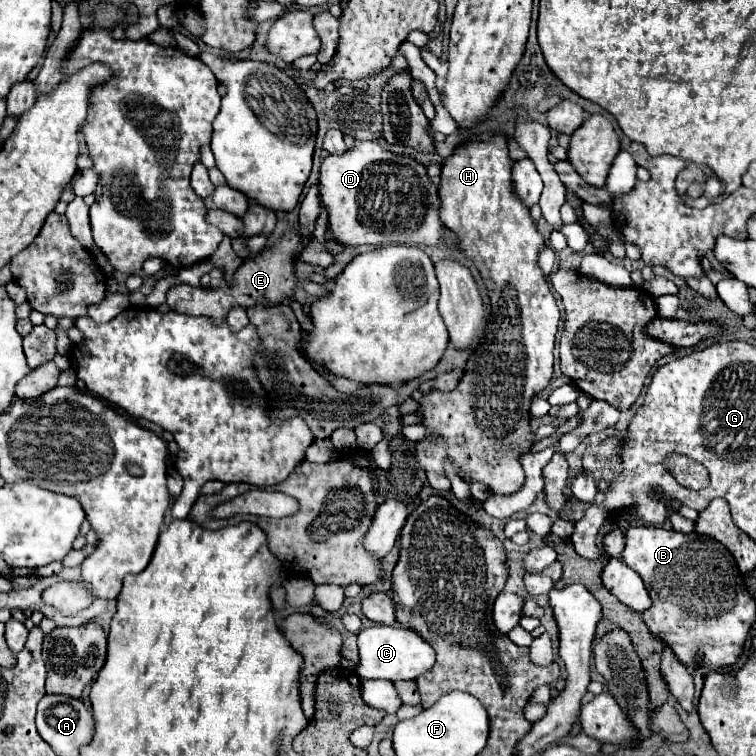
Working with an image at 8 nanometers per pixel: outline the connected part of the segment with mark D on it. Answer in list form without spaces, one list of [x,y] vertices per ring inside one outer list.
[[[356,141],[356,145],[352,149],[346,149],[346,153],[328,155],[322,161],[322,167],[320,167],[320,199],[322,199],[322,205],[328,209],[328,225],[330,225],[330,231],[338,243],[344,243],[344,245],[394,245],[396,243],[396,245],[434,245],[436,247],[436,245],[444,245],[444,241],[446,241],[446,235],[444,235],[446,227],[440,221],[438,187],[430,181],[426,167],[422,163],[414,161],[412,157],[388,161],[386,147],[380,147],[376,141]]]

